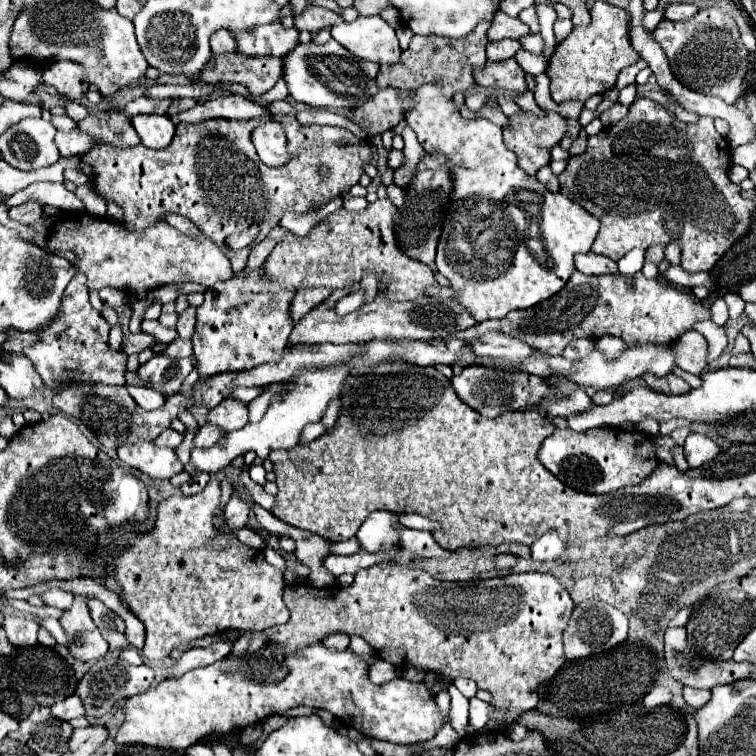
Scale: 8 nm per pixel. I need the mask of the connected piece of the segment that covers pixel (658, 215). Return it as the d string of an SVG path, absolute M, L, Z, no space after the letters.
M639 98L629 106L627 118L595 136L589 136L587 150L569 158L567 168L559 174L559 184L567 198L579 202L601 220L601 230L591 252L617 262L633 248L647 250L653 244L675 242L681 248L681 268L695 274L711 270L715 262L747 234L755 212L755 202L745 200L741 196L741 188L727 178L729 166L731 148L715 130L713 118L701 118L697 124L685 124L661 104L649 98Z

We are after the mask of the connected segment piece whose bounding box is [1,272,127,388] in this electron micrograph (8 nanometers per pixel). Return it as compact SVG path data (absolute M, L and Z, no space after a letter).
M77 272L67 284L63 298L61 298L61 312L45 332L15 332L15 328L9 328L7 340L3 342L5 352L17 352L25 354L39 376L45 380L45 386L57 384L57 376L61 372L81 372L81 376L89 376L89 380L81 380L77 384L65 384L65 388L75 388L81 384L109 384L109 386L125 386L125 364L127 356L117 352L109 352L107 336L109 336L109 324L105 318L91 306L89 302L89 290L85 284L85 274Z

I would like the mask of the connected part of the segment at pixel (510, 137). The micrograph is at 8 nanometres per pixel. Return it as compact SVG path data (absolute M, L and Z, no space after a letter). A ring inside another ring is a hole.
M523 112L519 116L511 116L509 126L503 130L503 140L505 140L505 146L517 154L519 166L527 174L535 174L537 168L543 168L551 162L551 148L561 142L565 132L567 132L565 118L555 112L553 112L553 118L539 118L531 112Z

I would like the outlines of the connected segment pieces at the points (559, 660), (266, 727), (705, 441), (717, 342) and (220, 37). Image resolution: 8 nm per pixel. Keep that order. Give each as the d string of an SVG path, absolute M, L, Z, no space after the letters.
M387 562L357 572L349 588L313 588L309 584L285 586L283 600L287 610L291 612L291 618L283 626L263 630L267 642L297 652L301 648L307 648L309 644L321 642L325 636L335 632L361 636L373 646L381 660L391 662L399 670L413 666L441 674L449 682L453 682L455 678L475 680L481 690L489 690L495 696L495 710L491 710L491 718L503 716L503 724L509 724L519 714L533 710L539 700L539 686L545 680L553 678L555 672L565 664L563 630L575 606L567 590L551 574L525 572L473 582L441 582L423 570Z
M271 716L271 718L267 718L267 720L263 722L263 732L265 732L265 734L271 734L271 732L279 730L285 722L287 722L285 716Z
M689 434L683 448L685 448L685 458L689 468L697 468L719 454L719 446L703 434Z
M703 320L703 322L695 322L693 326L697 332L701 332L707 342L709 342L709 354L707 354L707 362L713 362L723 348L727 346L727 336L725 336L725 328L713 324L711 320Z
M219 30L211 36L211 50L215 54L237 52L237 40L233 40L233 34L229 30Z

